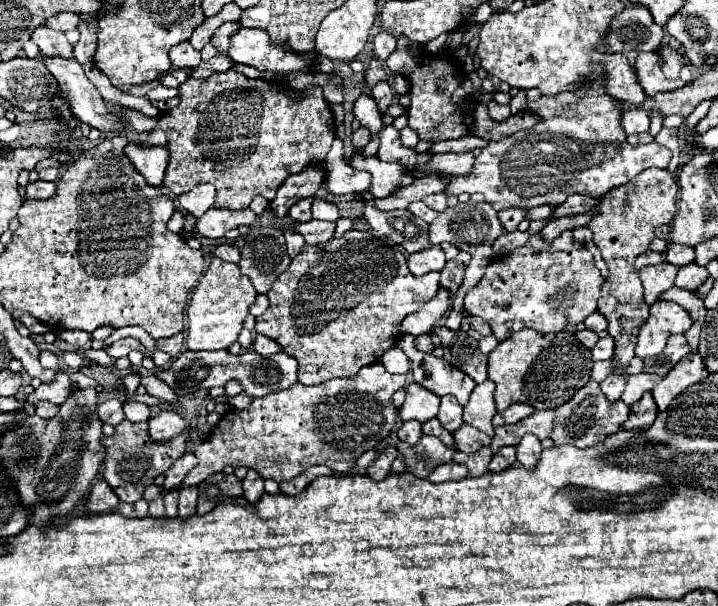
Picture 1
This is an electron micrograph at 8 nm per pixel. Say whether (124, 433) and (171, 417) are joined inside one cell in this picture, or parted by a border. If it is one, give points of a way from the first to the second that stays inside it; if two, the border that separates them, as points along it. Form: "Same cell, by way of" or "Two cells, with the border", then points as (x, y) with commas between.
Two cells, with the border (148, 422), (151, 440), (156, 443), (169, 442), (169, 440), (177, 438), (177, 436), (180, 436), (184, 431), (187, 431)

